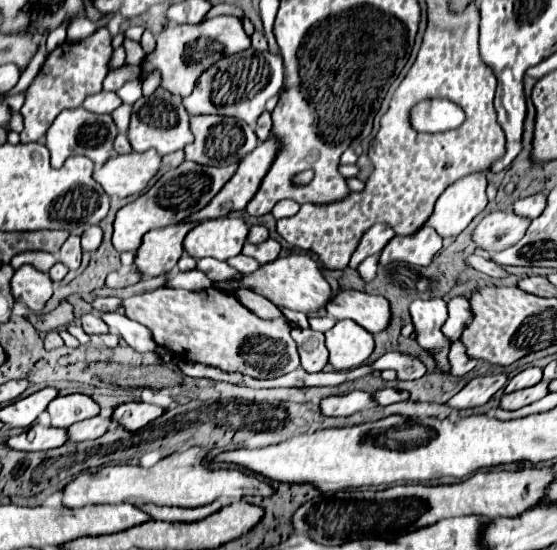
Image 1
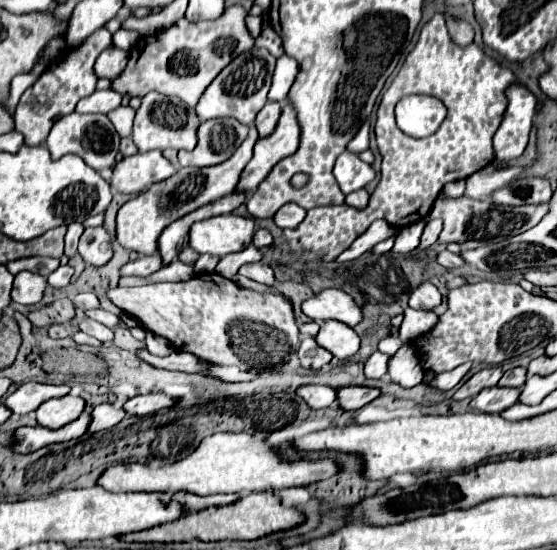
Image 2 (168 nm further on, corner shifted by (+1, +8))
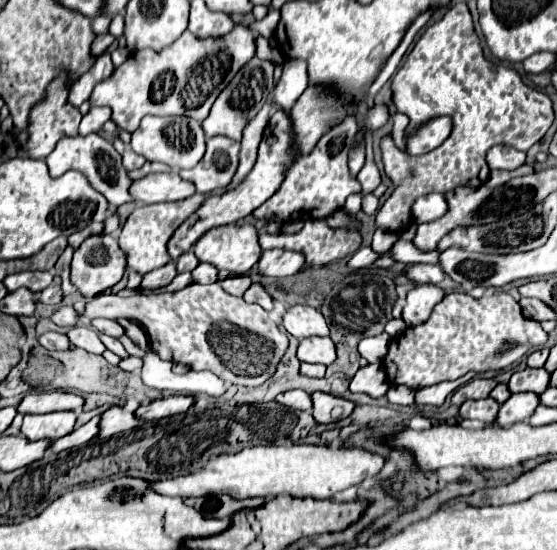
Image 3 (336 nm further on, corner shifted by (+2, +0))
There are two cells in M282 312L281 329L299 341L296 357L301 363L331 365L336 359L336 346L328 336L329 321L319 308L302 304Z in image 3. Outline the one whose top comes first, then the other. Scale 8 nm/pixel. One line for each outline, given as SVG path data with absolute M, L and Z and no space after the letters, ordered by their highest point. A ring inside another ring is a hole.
M294 305L284 310L282 317L283 332L296 337L298 341L307 337L322 337L329 334L329 321L323 317L319 308L311 305Z
M328 335L307 337L299 341L296 357L301 363L328 366L336 359L336 346Z

